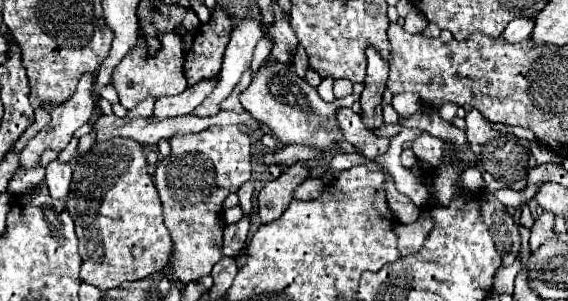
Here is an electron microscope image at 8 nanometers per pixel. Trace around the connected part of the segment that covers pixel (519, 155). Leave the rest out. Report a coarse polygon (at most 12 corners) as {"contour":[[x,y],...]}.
{"contour":[[478,109],[466,137],[488,193],[522,191],[536,165],[528,141],[492,129]]}

